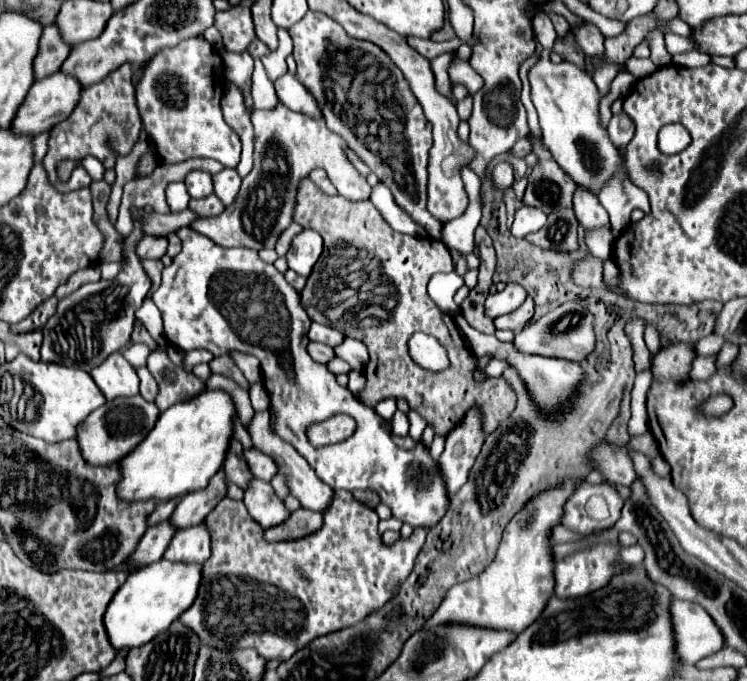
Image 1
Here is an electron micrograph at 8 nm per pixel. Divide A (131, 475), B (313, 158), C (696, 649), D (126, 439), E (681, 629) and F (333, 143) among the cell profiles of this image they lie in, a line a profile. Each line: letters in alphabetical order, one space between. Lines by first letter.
A
B F
C E
D

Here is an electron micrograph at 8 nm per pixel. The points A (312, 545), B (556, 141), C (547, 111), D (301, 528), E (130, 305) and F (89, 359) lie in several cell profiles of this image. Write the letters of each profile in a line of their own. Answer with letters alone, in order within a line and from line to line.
A
B C
D
E F

